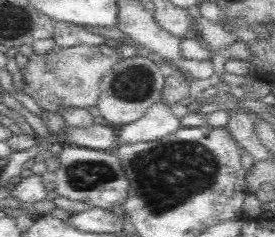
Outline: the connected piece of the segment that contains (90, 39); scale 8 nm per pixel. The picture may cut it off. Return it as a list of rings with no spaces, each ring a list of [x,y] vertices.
[[[54,21],[52,38],[61,48],[79,45],[101,46],[109,43],[109,40],[89,31],[86,26],[63,21]]]

